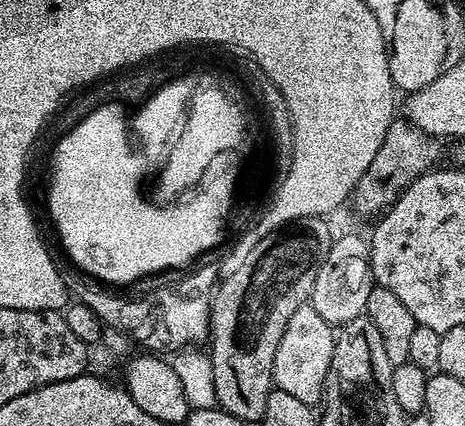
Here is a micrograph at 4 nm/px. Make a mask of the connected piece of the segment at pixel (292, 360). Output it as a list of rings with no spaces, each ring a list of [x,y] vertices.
[[[311,303],[298,306],[290,322],[286,322],[286,334],[282,334],[282,342],[278,342],[278,354],[274,354],[273,385],[301,402],[319,405],[324,380],[331,366],[331,358],[334,357],[336,337],[333,325],[328,324],[326,318],[312,308]]]

